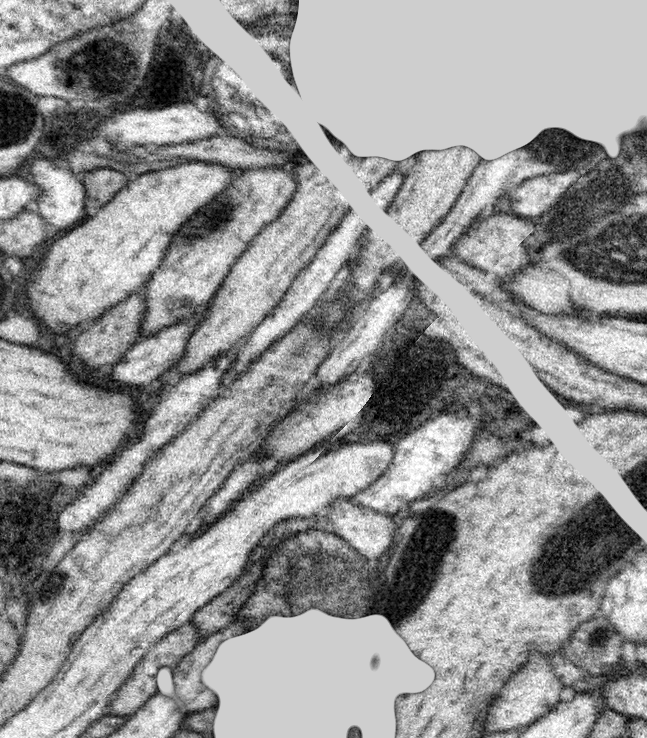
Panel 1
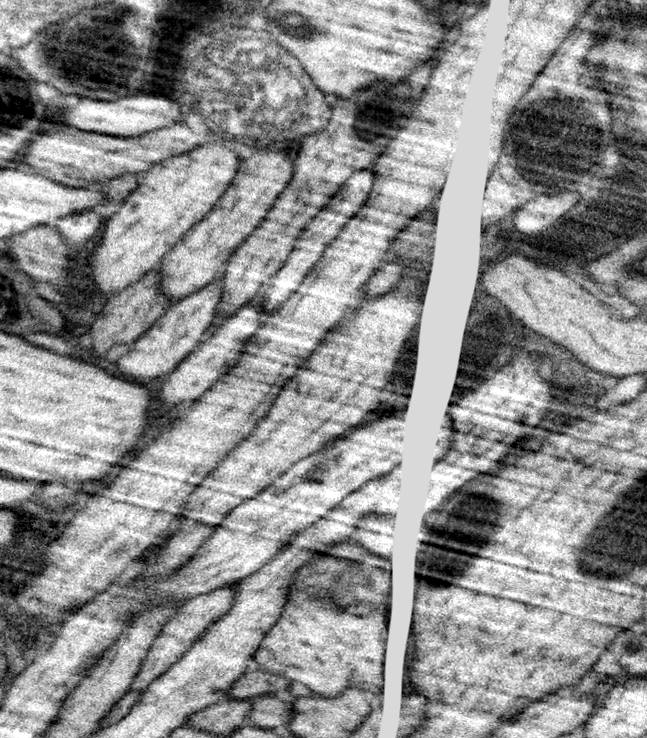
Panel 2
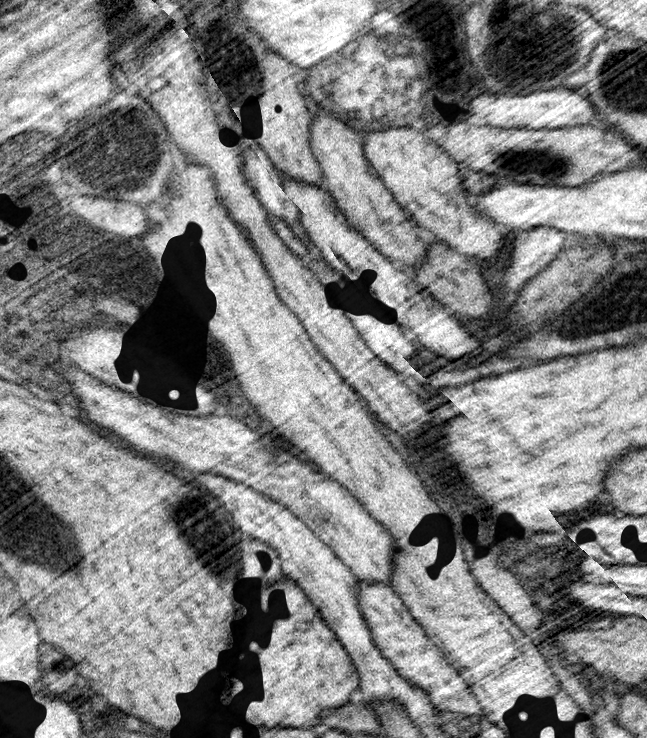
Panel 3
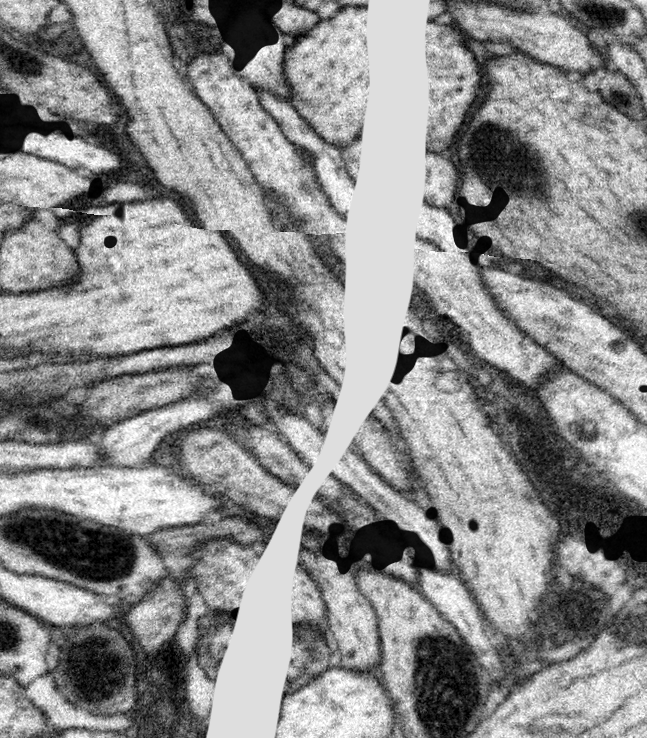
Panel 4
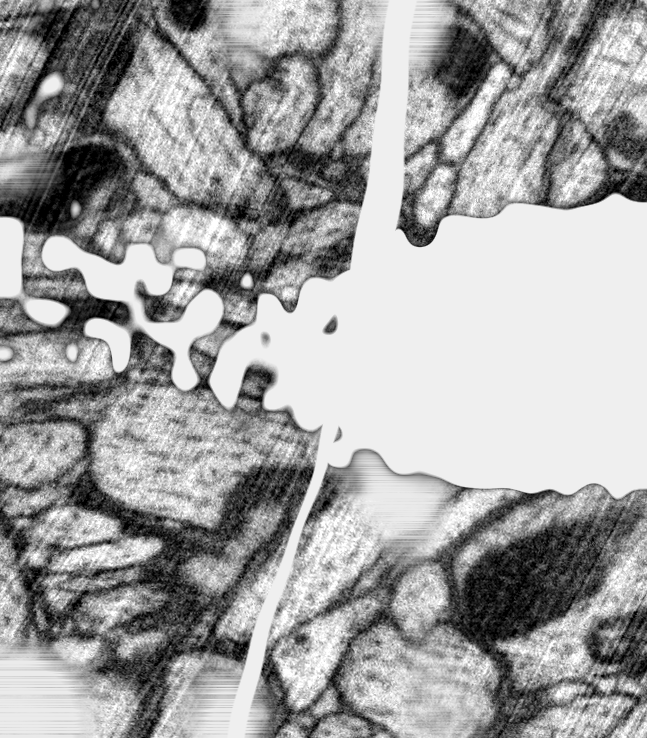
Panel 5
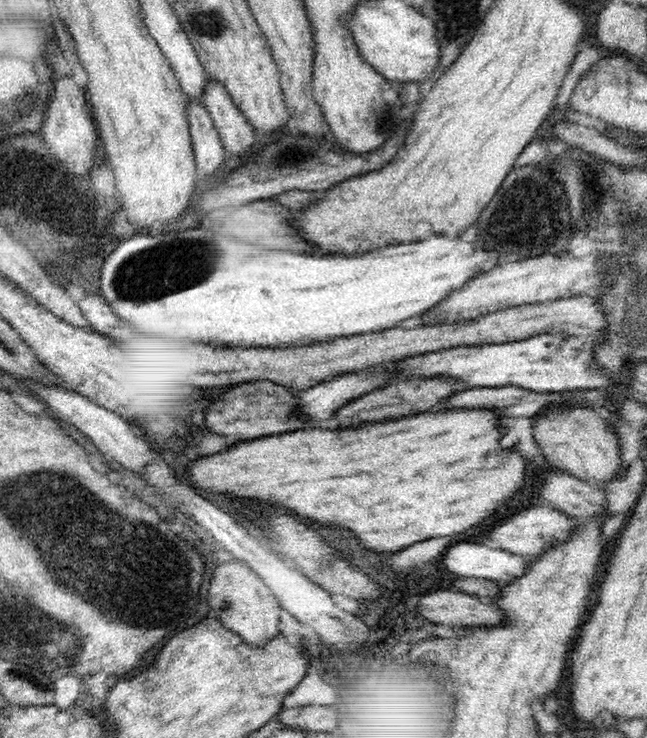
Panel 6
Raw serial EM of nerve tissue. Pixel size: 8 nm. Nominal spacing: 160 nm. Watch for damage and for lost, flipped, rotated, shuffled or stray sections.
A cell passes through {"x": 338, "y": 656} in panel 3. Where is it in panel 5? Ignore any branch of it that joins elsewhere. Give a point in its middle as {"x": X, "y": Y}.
{"x": 443, "y": 694}

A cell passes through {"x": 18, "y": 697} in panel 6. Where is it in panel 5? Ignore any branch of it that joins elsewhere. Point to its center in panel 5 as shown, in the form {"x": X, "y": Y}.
{"x": 637, "y": 686}

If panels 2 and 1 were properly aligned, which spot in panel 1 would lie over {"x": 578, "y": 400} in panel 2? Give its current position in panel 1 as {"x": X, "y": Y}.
{"x": 570, "y": 397}

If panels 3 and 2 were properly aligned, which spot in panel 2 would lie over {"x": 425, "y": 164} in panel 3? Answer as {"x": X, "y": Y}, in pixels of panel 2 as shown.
{"x": 194, "y": 166}

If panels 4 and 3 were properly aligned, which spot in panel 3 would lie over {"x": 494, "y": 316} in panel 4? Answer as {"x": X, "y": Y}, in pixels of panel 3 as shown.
{"x": 224, "y": 441}

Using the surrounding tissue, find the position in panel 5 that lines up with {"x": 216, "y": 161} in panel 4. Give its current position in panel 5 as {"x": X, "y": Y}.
{"x": 231, "y": 554}

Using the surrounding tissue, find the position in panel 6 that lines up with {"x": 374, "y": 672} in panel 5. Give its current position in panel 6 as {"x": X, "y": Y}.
{"x": 295, "y": 647}

